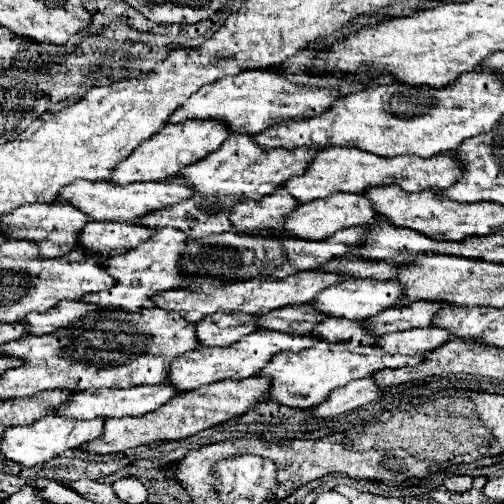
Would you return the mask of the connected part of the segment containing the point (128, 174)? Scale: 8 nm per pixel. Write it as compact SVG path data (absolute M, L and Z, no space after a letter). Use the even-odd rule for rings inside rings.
M186 120L180 124L168 124L156 136L140 144L124 162L120 162L114 170L112 182L114 184L130 184L130 182L158 182L180 174L186 166L206 158L208 154L216 152L222 142L228 138L228 124L220 120Z

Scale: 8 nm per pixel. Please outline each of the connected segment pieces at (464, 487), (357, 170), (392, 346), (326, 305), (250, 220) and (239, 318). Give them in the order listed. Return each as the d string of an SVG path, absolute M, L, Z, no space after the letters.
M450 476L444 480L444 486L450 492L468 492L472 488L472 478L470 476Z
M324 148L316 154L312 164L302 176L294 176L286 182L288 192L298 202L310 202L318 198L326 198L334 192L364 192L364 188L372 186L388 186L398 184L406 192L422 192L428 188L446 190L460 178L460 172L464 172L464 166L460 164L460 158L454 154L440 154L432 158L418 158L418 156L396 156L396 158L384 158L384 156L372 156L370 152L360 152L356 148Z
M414 328L404 332L392 332L388 336L380 336L376 342L380 348L384 348L388 354L426 354L432 348L438 348L440 344L454 340L456 336L448 336L444 328Z
M344 280L342 284L330 286L324 292L320 292L314 298L314 308L328 314L328 316L338 316L338 318L350 318L350 320L360 320L360 318L370 318L386 308L398 306L398 302L404 300L404 288L396 284L396 280Z
M278 188L274 194L264 196L262 200L242 200L230 214L230 222L236 226L238 232L254 230L254 228L274 228L282 230L284 220L292 210L296 210L300 204L284 192L284 188Z
M216 312L196 324L196 336L204 346L228 346L256 332L256 316Z

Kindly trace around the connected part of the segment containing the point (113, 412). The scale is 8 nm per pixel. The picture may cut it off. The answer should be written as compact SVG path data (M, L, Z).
M156 384L156 386L136 386L136 388L98 388L98 390L88 390L88 392L78 392L72 396L70 402L60 406L56 414L64 418L84 418L92 420L96 416L144 416L148 412L154 412L156 408L162 408L172 396L176 396L176 388L170 384Z

